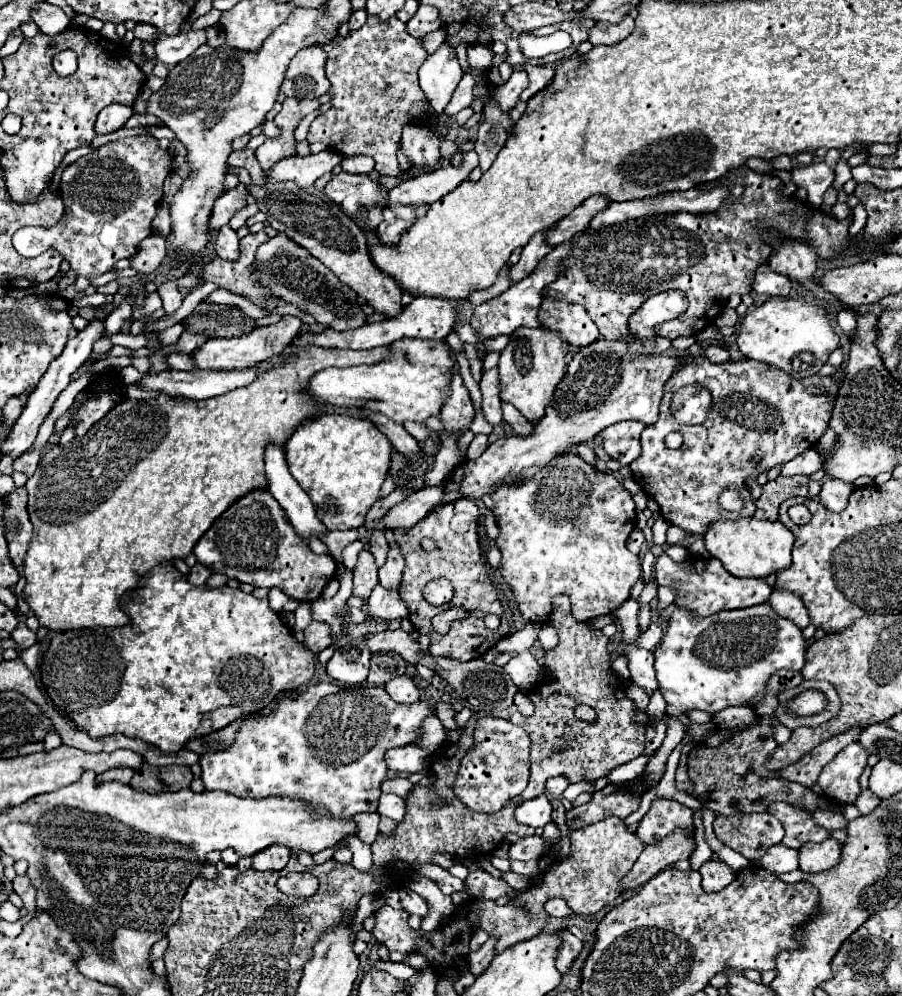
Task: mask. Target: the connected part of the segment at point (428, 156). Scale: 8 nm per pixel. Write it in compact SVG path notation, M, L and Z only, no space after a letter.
M406 126L402 134L402 152L414 162L416 168L436 168L440 160L440 130L430 130L430 126Z

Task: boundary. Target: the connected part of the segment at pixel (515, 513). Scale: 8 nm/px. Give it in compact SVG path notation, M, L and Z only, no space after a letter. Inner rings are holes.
M566 452L548 462L534 478L518 484L502 484L490 494L496 508L496 526L500 530L496 548L500 550L500 574L514 594L514 602L526 622L544 624L550 620L550 600L556 594L568 594L572 614L586 622L612 614L630 598L630 590L640 578L640 558L628 552L626 540L636 528L636 506L630 492L610 474L586 464L578 454Z

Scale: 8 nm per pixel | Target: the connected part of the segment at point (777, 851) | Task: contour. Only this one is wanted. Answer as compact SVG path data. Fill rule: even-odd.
M784 844L772 846L760 860L758 866L762 866L764 870L772 872L772 874L784 874L784 872L792 872L798 870L798 852L794 848L788 848Z

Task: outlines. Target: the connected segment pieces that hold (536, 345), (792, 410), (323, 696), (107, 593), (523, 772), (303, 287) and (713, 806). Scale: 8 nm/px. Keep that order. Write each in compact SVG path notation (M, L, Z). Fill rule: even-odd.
M546 326L540 328L520 328L512 334L510 344L500 356L500 400L512 404L528 422L538 422L554 396L558 382L566 374L566 360L562 350L562 340L556 332Z
M688 356L688 362L664 386L658 422L642 432L642 454L630 464L632 478L658 502L662 516L688 534L704 534L716 520L750 518L756 506L750 500L750 492L744 490L744 482L818 444L828 428L838 386L832 376L822 378L814 374L798 380L784 370L756 360L712 364L702 356ZM688 384L700 384L712 394L710 422L702 426L678 424L670 414L672 394ZM810 386L824 386L826 394L814 396L808 392ZM668 432L682 434L684 444L678 450L666 448L664 438ZM754 456L760 456L758 466L752 464ZM728 488L740 490L740 496L746 500L740 512L728 512L718 504L720 494Z
M320 682L320 684L310 684L306 686L298 698L280 698L276 710L272 710L270 714L254 714L252 718L246 718L238 732L236 732L236 740L230 748L220 750L220 752L212 752L212 754L204 754L200 758L200 766L202 766L202 782L206 786L206 790L222 790L228 794L234 794L238 798L266 798L266 796L288 796L288 798L302 798L306 802L318 802L320 806L326 806L330 810L330 814L334 814L336 818L352 818L358 812L374 812L378 808L378 798L380 798L380 784L386 780L386 762L384 762L384 752L390 748L398 748L398 746L406 746L406 744L416 744L416 740L422 734L422 722L434 714L434 706L430 702L414 702L414 704L398 704L394 702L388 692L384 690L384 686L376 688L376 686L338 686L334 682Z
M286 346L286 350L282 350L282 354L278 354L278 358L268 358L266 362L258 364L258 376L252 384L226 392L222 396L214 396L208 400L174 400L170 396L156 396L150 400L126 400L120 402L114 410L110 410L110 414L106 414L106 418L100 418L82 438L74 438L70 440L66 446L60 446L58 442L52 444L44 454L42 460L38 464L38 470L34 472L34 476L26 482L26 490L28 490L28 514L30 514L30 522L34 524L34 536L32 542L28 546L26 558L24 558L24 574L26 574L26 588L24 592L28 594L28 606L34 610L36 618L40 620L42 626L46 626L48 630L70 630L70 628L96 628L96 626L122 626L126 624L130 618L120 610L118 606L118 598L126 592L138 586L142 574L146 574L150 568L164 564L168 560L176 560L176 558L186 558L194 544L200 540L200 536L212 526L212 522L228 508L232 506L232 502L236 502L238 498L246 496L250 490L260 490L264 486L268 486L268 478L264 472L264 450L270 444L276 446L284 446L288 442L288 438L294 434L294 430L304 422L304 420L312 420L318 416L318 412L322 412L322 406L318 402L314 402L308 396L308 382L314 376L314 372L320 372L324 368L346 368L346 366L354 366L354 364L378 364L384 358L390 356L389 346L376 347L369 350L340 350L338 348L320 348L320 346L298 346L296 350L292 350L290 346Z
M480 718L474 736L476 746L460 764L454 782L454 794L474 812L498 812L502 804L516 798L528 784L530 738L520 726L500 718Z
M276 234L262 246L258 246L258 262L254 262L254 278L264 286L270 286L278 298L300 306L304 312L314 316L314 320L322 326L334 328L338 332L360 328L366 324L366 314L360 308L358 294L350 290L344 282L338 280L320 260L316 260L310 252L290 240L286 234Z
M764 716L762 724L736 732L730 740L722 742L718 748L706 748L704 744L694 746L688 762L688 776L696 786L696 794L704 806L708 806L716 816L720 814L750 814L766 812L774 802L786 802L790 806L816 812L818 796L800 784L776 778L776 772L766 770L766 760L776 748L772 738L772 716Z

